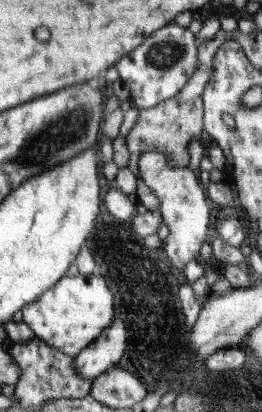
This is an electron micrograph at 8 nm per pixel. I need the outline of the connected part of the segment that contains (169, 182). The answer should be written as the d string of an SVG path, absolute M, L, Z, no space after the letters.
M145 151L139 159L139 169L143 181L159 198L161 206L159 213L162 221L169 228L169 235L162 241L162 249L168 255L171 263L183 270L191 259L199 257L199 250L209 233L210 205L206 191L199 185L199 176L188 167L167 165L165 153Z

